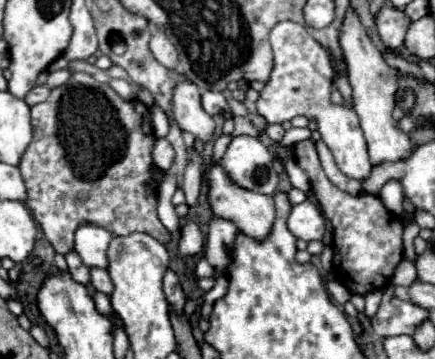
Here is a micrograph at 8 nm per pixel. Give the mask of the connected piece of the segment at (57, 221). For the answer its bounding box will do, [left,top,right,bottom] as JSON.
[20,73,170,255]

